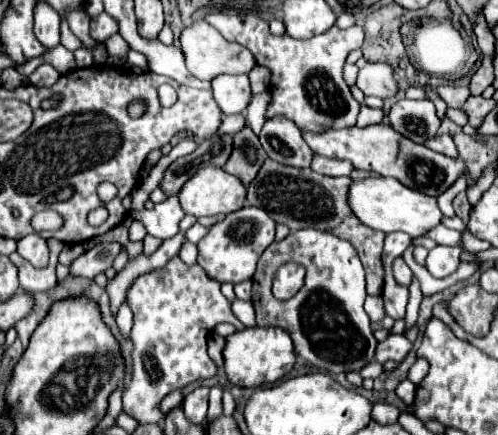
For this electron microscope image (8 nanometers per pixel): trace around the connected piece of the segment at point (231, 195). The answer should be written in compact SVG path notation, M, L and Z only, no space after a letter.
M204 167L188 179L178 193L184 213L202 215L228 215L246 203L246 187L222 167Z

